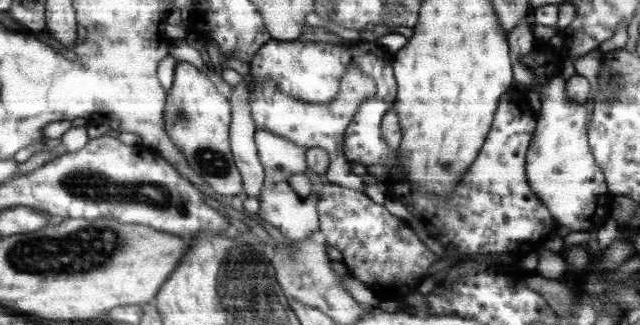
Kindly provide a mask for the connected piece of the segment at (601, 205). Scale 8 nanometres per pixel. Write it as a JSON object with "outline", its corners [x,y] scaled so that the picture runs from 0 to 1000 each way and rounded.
{"outline":[[[880,225],[864,234],[841,286],[844,292],[844,360],[841,397],[834,415],[834,434],[828,443],[828,468],[823,471],[825,560],[831,585],[845,618],[859,643],[872,695],[883,692],[894,711],[930,711],[936,686],[945,686],[950,652],[955,643],[952,625],[958,622],[958,600],[952,600],[952,572],[947,566],[947,542],[931,489],[923,477],[920,397],[917,369],[916,317],[902,317],[888,295],[886,246]]]}

